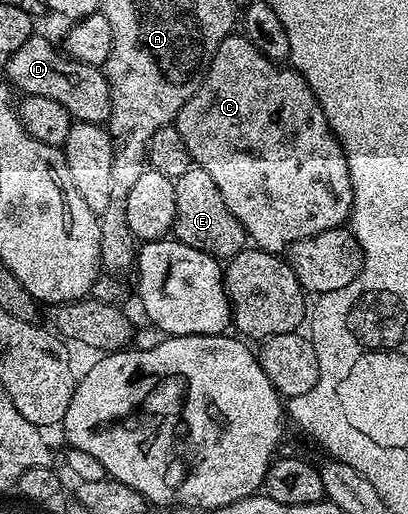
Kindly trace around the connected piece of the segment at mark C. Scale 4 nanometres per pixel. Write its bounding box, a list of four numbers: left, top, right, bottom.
[174,33,353,255]

